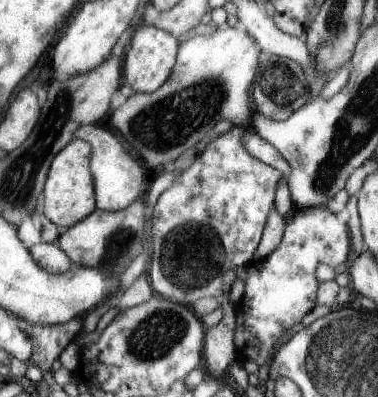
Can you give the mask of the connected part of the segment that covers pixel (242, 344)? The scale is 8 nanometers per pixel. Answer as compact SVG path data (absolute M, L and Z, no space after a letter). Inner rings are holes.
M295 207L292 217L285 219L286 227L279 247L264 259L248 264L244 294L236 310L234 344L239 361L253 361L258 367L270 365L279 337L318 304L316 293L320 282L316 278L316 269L321 264L335 268L349 259L349 213L351 209L347 208L334 214L325 207Z

